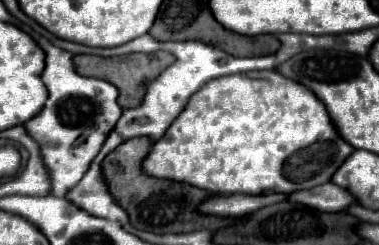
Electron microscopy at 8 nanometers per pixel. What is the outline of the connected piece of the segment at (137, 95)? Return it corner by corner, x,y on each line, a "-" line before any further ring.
155,52
155,54
139,54
139,58
99,58
99,56
89,56
89,54
81,54
73,58
75,62
75,70
81,76
93,76
93,78
101,78
111,82
113,86
117,86
119,90
119,106
121,108
133,108
139,106
141,98
143,98
143,86
145,82
155,80
155,76
161,74
161,70
165,70
167,66
171,66
175,62
175,56
169,52

